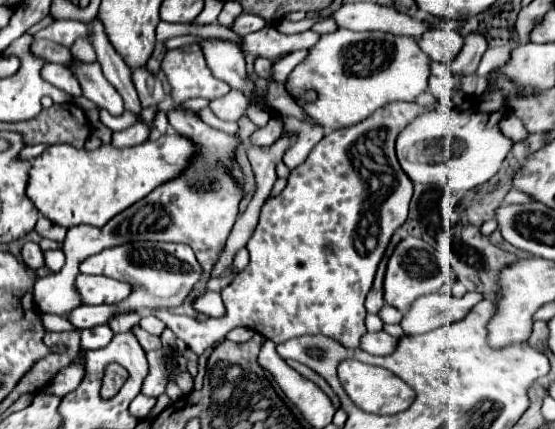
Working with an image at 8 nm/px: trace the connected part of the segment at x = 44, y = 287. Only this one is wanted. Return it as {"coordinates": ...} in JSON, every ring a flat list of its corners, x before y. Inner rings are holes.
{"coordinates":[[171,108,167,110,169,124,183,136,191,138,195,144,201,146,201,156,195,164,191,164,179,178,173,182,165,182,163,186,155,188,153,194,149,194,145,200,135,202,129,206,129,210,123,210,117,214,117,218,111,218,105,226,73,226,67,232,67,238,63,242,63,252,67,256,67,264,57,274,37,278,33,286,35,304,41,312,58,314,69,312,77,306,81,306,75,278,79,276,79,262,87,256,99,254,101,250,109,246,121,246,125,242,135,240,157,240,157,242,183,242,193,248,197,262,201,264,201,280,199,284,207,284,213,272,213,266,217,264,217,258,221,256,221,250,225,248,225,238,229,236,235,220,237,220,237,206,241,200,241,190,235,186,233,178,227,174,227,160,229,156,235,156,235,144,237,138,229,136,209,124,205,124,195,110,187,108]]}

